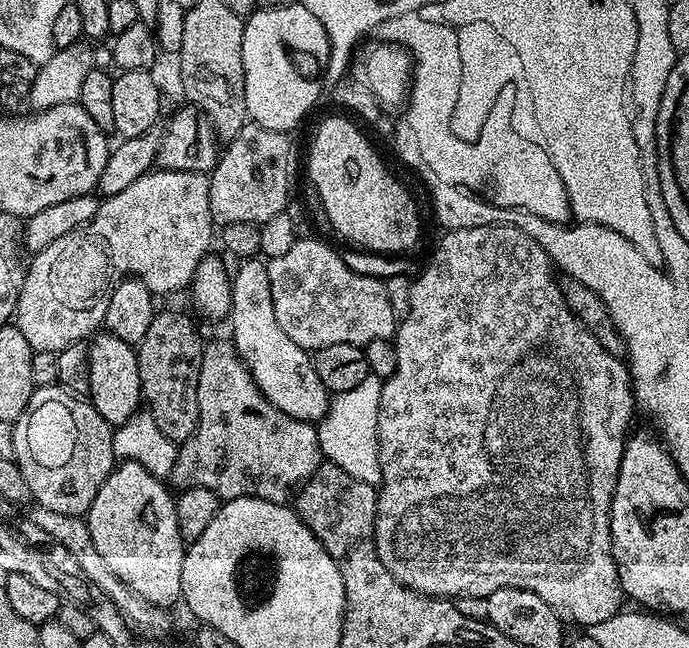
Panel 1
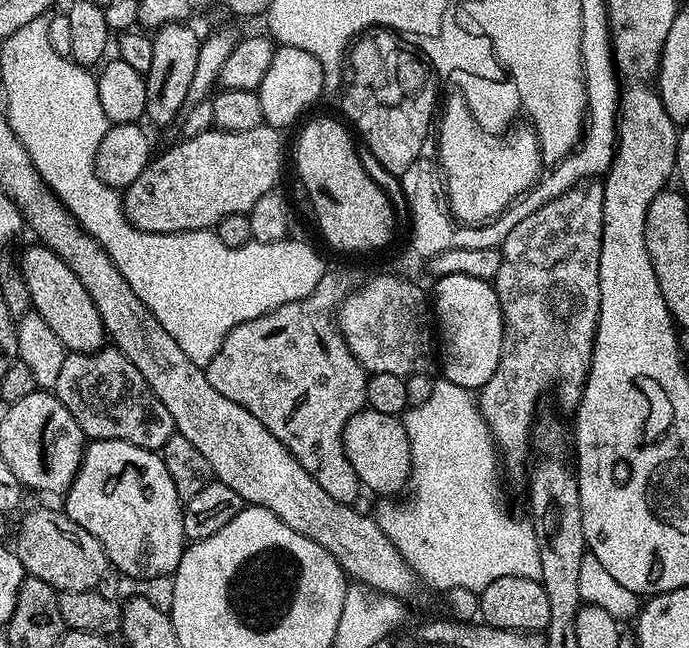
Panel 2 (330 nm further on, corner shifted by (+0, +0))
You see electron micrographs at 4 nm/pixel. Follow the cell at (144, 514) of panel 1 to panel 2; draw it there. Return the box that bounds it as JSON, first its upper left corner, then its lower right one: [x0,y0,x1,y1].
[63,440,186,580]

